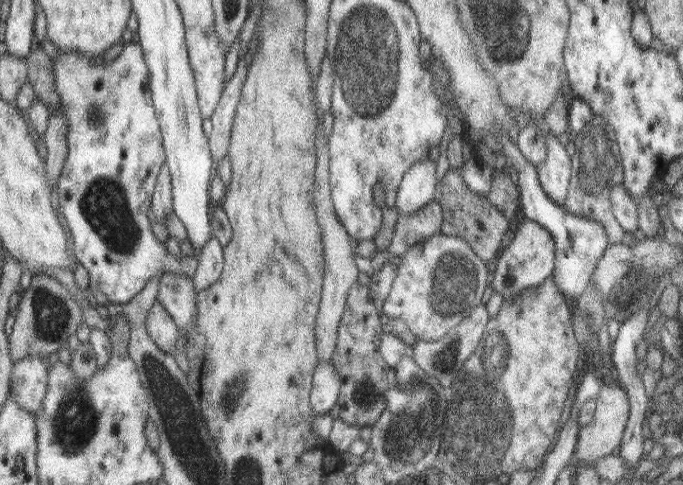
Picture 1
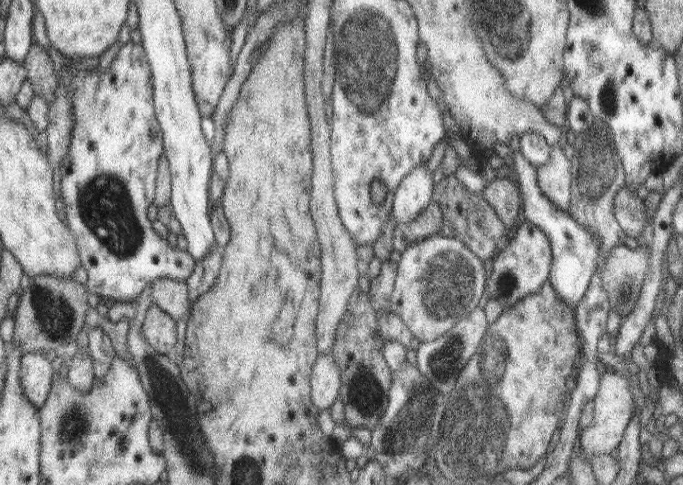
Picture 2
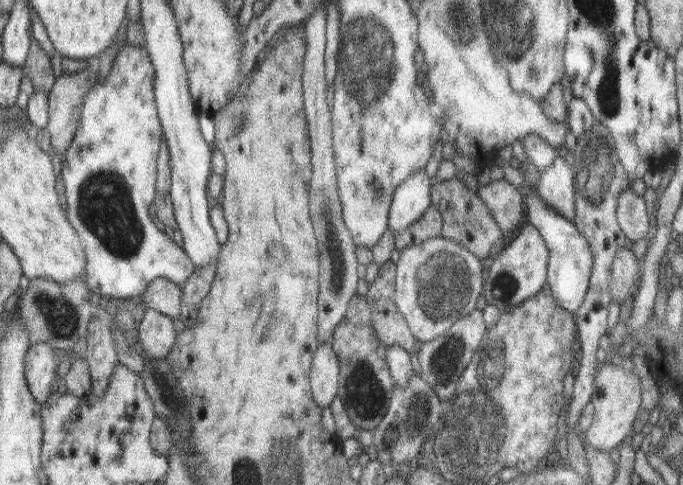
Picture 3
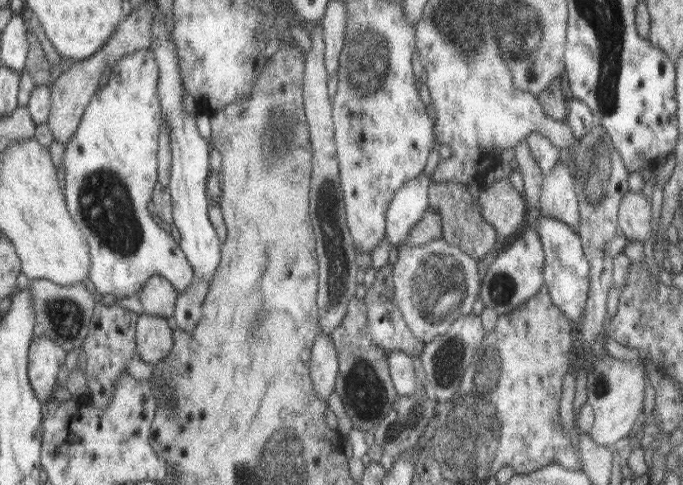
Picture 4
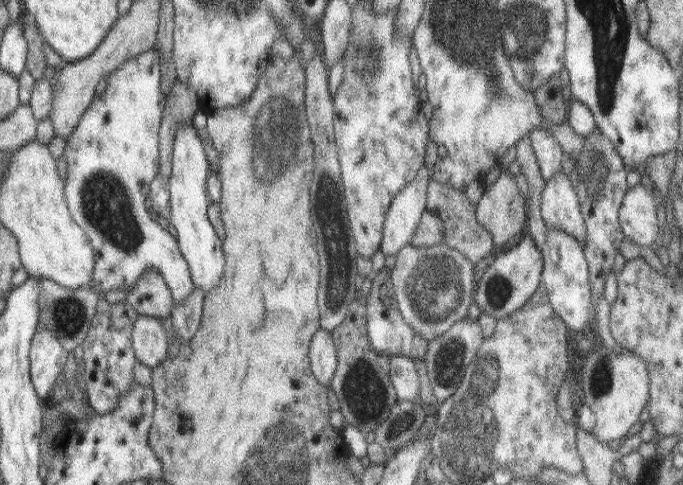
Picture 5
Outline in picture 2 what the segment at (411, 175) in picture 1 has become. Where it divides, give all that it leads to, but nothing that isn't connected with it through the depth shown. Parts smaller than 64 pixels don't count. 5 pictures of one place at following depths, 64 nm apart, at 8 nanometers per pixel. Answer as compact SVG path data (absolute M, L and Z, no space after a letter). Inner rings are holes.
M427 164L413 168L395 190L395 202L393 202L393 216L397 224L407 224L409 220L415 220L431 202L433 202L433 172L427 170Z

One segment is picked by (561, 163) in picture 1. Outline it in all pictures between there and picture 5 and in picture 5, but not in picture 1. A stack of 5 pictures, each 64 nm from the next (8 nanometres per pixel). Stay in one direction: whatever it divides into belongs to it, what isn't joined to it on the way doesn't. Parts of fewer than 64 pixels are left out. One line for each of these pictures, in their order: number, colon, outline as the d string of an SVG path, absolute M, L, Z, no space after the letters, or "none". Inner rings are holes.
2: M561 144L551 146L551 158L547 164L537 168L537 180L541 192L557 204L557 208L563 208L569 212L569 202L573 198L573 180L575 180L575 162L571 162Z
3: M557 152L553 164L539 172L539 180L535 184L541 200L571 222L575 220L575 170L577 168L571 168Z
4: M561 160L555 164L555 168L543 178L541 184L541 194L539 194L539 208L543 216L549 216L553 220L563 220L565 224L569 224L569 228L573 228L575 232L579 232L579 196L577 196L577 176L569 174L569 168L565 164L561 164Z
5: M559 170L551 180L545 182L541 192L541 216L547 228L559 228L561 232L569 232L581 244L585 244L585 218L581 214L581 202L577 190L571 186L569 176Z

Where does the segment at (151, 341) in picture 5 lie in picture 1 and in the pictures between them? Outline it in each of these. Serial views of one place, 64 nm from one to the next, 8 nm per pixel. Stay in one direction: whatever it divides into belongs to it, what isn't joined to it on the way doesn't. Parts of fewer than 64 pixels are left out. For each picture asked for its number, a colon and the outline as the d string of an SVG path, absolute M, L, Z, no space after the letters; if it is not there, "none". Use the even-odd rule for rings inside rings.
1: M155 302L149 310L145 330L159 350L167 354L175 352L179 326L175 326L175 318L171 318L171 314L167 314L167 310L159 302Z
2: M151 306L147 310L145 322L141 326L145 340L165 356L175 358L175 342L177 342L177 330L175 330L175 318L165 314L161 308Z
3: M147 310L143 320L139 322L139 336L137 336L141 352L149 358L167 358L175 350L179 342L179 334L173 328L173 322L169 316Z
4: M141 314L135 322L137 356L147 364L161 364L175 348L177 334L167 326L167 318L155 314Z

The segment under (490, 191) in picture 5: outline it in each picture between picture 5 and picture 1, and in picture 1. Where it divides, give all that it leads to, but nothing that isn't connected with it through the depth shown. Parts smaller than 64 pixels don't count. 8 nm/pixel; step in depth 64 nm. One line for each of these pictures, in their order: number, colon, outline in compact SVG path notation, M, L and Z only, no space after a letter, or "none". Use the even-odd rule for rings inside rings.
1: M497 172L499 176L495 176L491 180L491 192L487 192L487 198L491 204L495 204L503 214L505 218L513 220L515 218L515 212L519 210L521 206L521 192L519 192L519 186L511 184L513 180L509 178L507 172Z
2: M509 178L495 180L495 182L487 184L487 188L483 188L481 194L483 194L483 200L487 200L493 206L493 210L497 212L497 216L505 222L505 226L509 230L523 204L523 196L521 196L517 182L513 182Z
3: M501 180L501 182L489 182L487 186L479 186L477 192L479 198L489 206L493 220L497 220L505 236L517 232L515 228L519 226L525 210L525 198L521 188L515 188L507 180Z
4: M507 178L495 180L495 184L491 186L481 186L479 202L485 220L493 224L493 228L497 230L499 244L527 226L525 196L523 192L513 188L513 184Z

